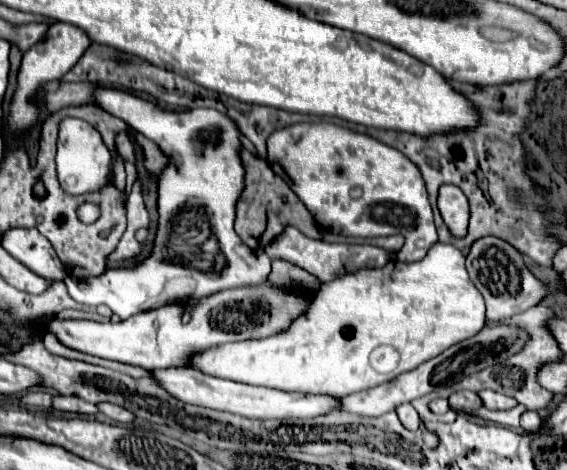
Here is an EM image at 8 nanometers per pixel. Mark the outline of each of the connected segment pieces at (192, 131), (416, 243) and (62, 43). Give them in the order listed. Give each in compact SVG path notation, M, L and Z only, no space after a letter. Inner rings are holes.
M98 88L96 104L156 142L168 158L168 166L158 174L160 226L156 232L168 234L162 238L168 246L168 254L160 252L162 264L166 264L166 268L154 266L154 260L148 256L132 268L108 268L94 278L78 280L66 276L64 284L68 294L70 290L76 290L76 294L80 292L80 298L74 298L78 304L106 304L116 316L120 316L120 320L126 320L132 314L160 308L168 302L188 302L192 298L196 302L198 298L222 288L234 288L238 284L260 284L270 274L268 254L252 252L244 260L234 252L234 248L240 244L240 238L234 230L236 202L244 190L244 166L240 158L242 134L236 122L214 108L166 112L152 102L112 88ZM180 236L188 238L188 244L184 240L184 250L178 250L182 246L174 246L174 238ZM106 288L112 288L112 294L104 298L96 296L102 292L106 294Z
M326 122L292 124L270 136L268 160L326 230L358 238L402 234L406 242L398 252L400 262L420 260L438 242L420 168L376 138Z
M56 22L48 28L46 38L42 42L38 42L36 46L32 46L22 56L22 64L20 64L20 70L18 70L18 86L14 90L14 96L12 96L12 102L10 102L10 108L8 108L8 116L4 120L4 130L8 128L10 136L20 136L28 128L32 128L40 122L42 106L40 106L38 94L40 94L42 86L46 82L60 80L78 62L78 58L84 54L84 50L90 44L92 44L90 38L78 26L70 26L66 22Z

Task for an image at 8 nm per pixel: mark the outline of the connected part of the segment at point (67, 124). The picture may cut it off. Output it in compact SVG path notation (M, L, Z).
M62 118L60 120L60 132L58 132L58 154L56 154L56 170L60 186L68 194L88 194L98 192L110 182L110 150L102 142L102 136L98 130L94 130L88 122L80 118Z

